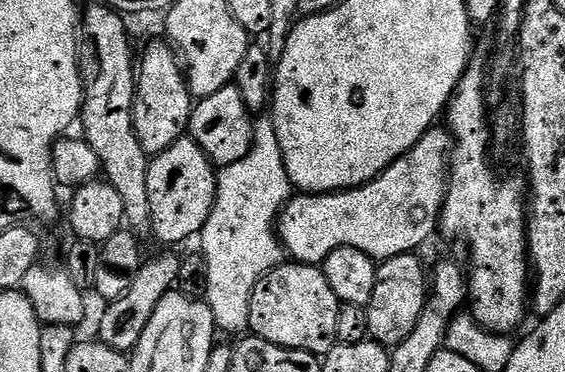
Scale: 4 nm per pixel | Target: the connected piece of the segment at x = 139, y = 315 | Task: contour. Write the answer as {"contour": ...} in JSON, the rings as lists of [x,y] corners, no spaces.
{"contour":[[[161,251],[158,257],[153,257],[142,264],[141,269],[131,279],[131,287],[118,301],[108,302],[104,306],[105,314],[101,317],[101,333],[99,339],[107,347],[129,355],[134,347],[143,339],[143,331],[147,331],[147,323],[151,323],[151,315],[155,315],[155,307],[159,307],[159,299],[167,295],[177,285],[177,276],[181,266],[181,257],[173,251]]]}

